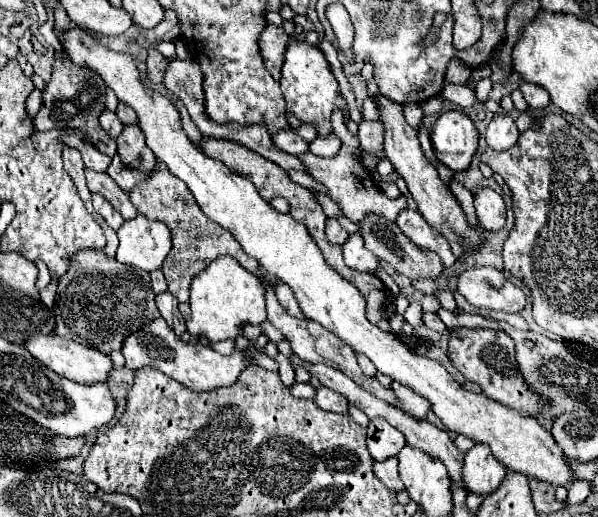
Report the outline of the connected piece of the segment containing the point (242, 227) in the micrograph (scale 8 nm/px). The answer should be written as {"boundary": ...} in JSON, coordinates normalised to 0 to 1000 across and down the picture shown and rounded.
{"boundary":[[[120,52],[107,64],[107,95],[114,99],[124,122],[137,122],[157,133],[174,153],[174,161],[197,184],[197,191],[227,215],[231,242],[241,253],[244,277],[258,292],[261,308],[271,311],[288,338],[294,338],[314,358],[348,424],[381,443],[411,493],[425,497],[448,532],[455,532],[462,544],[478,547],[492,563],[502,598],[518,621],[528,621],[548,640],[562,644],[595,683],[612,687],[635,721],[712,768],[722,779],[726,799],[753,834],[776,841],[793,857],[816,861],[826,884],[846,907],[866,911],[886,926],[910,930],[926,946],[950,942],[963,930],[960,911],[950,899],[940,868],[930,861],[923,838],[913,834],[893,807],[880,807],[863,791],[823,776],[819,768],[779,756],[749,725],[749,718],[732,698],[689,683],[676,663],[662,656],[662,648],[642,644],[629,629],[615,625],[609,602],[612,582],[605,578],[602,563],[589,547],[575,544],[542,505],[532,474],[518,458],[515,443],[508,443],[508,431],[488,427],[485,416],[458,408],[428,373],[425,358],[415,346],[388,335],[368,311],[344,304],[304,253],[301,222],[291,207],[291,195],[247,172],[234,157],[231,133],[214,106],[177,95],[154,68],[140,64],[130,52]]]}

